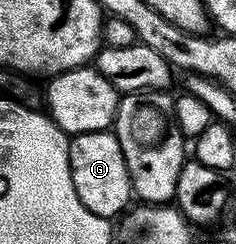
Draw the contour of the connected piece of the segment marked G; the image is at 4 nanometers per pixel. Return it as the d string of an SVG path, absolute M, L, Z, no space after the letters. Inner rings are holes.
M112 130L75 135L68 144L68 159L74 192L78 192L78 200L82 200L82 204L86 204L90 212L112 220L129 209L134 198L132 181L126 160L122 156L122 144L118 144Z

